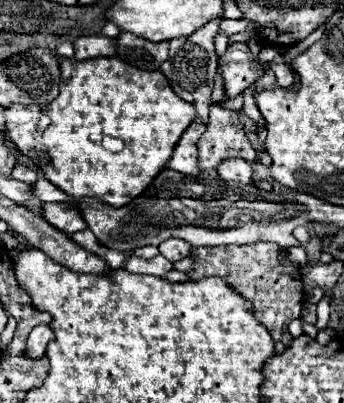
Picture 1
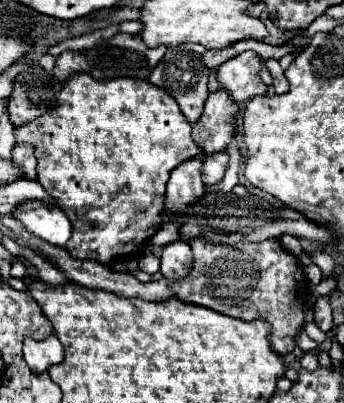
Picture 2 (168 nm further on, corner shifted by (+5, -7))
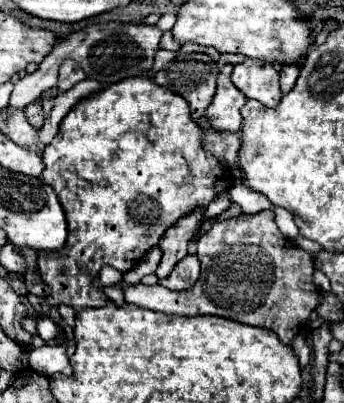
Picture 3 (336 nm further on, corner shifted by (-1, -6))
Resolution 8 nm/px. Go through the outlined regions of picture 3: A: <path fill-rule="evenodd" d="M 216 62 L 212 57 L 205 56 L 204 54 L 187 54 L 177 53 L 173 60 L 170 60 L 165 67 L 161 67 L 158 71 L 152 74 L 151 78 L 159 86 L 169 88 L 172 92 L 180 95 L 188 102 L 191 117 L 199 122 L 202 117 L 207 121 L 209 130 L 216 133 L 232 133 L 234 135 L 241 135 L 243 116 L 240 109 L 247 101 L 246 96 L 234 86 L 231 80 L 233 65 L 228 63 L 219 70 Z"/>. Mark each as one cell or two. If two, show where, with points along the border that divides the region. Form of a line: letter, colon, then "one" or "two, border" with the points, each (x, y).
A: two, border (219, 70), (216, 76), (214, 93), (203, 111), (203, 116)

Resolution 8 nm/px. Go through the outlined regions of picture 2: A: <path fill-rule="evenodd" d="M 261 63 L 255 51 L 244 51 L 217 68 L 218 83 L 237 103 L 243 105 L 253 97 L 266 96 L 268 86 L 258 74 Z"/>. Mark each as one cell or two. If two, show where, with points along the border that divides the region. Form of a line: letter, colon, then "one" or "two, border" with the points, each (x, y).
A: one

